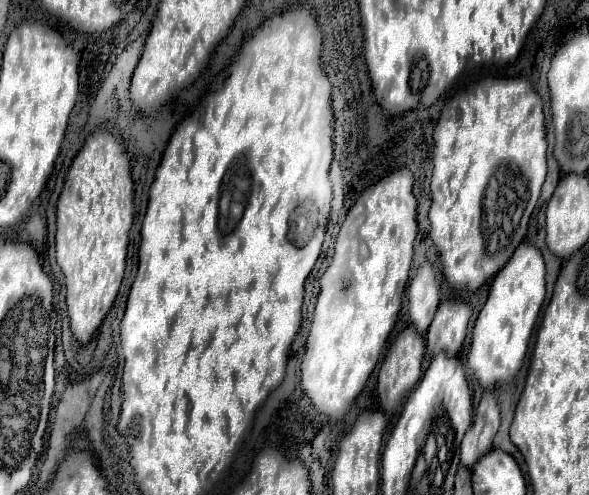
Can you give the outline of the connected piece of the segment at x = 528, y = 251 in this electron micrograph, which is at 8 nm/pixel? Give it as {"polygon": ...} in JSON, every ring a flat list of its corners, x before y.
{"polygon":[[523,242,517,246,513,258,505,264,505,270,497,274,491,284,489,298,475,322,471,350,469,350,469,368,483,390,509,384,523,366,523,358,529,348,533,328,537,324,541,306,545,300,545,262,541,252]]}

